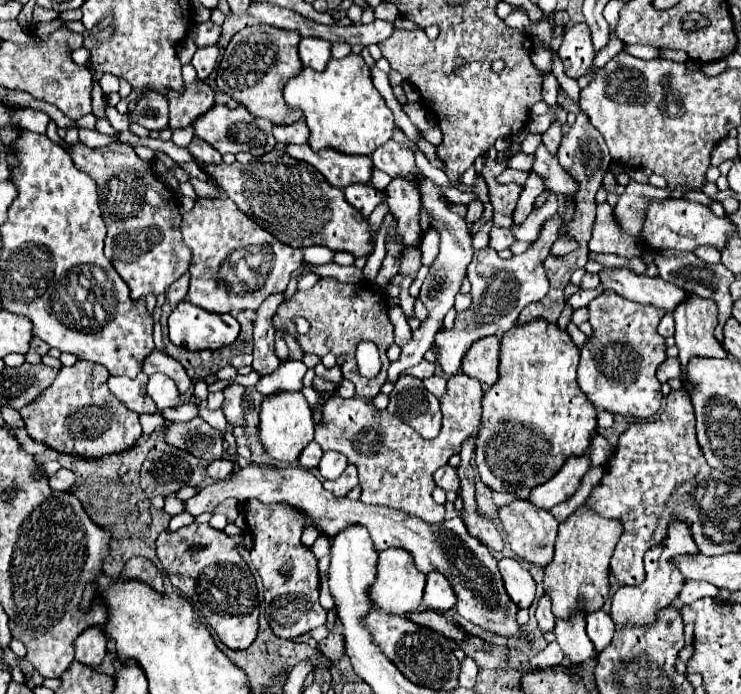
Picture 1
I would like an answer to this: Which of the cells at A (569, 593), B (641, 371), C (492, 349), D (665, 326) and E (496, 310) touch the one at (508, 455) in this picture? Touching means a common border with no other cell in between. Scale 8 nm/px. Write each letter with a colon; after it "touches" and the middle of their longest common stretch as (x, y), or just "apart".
A: apart
B: touches (579, 384)
C: touches (498, 365)
D: apart
E: touches (508, 329)

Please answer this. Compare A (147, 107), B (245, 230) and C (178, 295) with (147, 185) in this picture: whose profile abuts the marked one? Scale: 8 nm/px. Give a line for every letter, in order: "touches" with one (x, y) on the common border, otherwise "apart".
A: apart
B: touches (185, 244)
C: touches (175, 281)

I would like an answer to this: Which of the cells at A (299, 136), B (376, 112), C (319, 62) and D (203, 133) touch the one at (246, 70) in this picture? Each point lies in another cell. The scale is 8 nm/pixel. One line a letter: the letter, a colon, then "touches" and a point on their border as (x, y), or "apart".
A: touches (288, 123)
B: touches (285, 100)
C: touches (298, 53)
D: touches (255, 116)

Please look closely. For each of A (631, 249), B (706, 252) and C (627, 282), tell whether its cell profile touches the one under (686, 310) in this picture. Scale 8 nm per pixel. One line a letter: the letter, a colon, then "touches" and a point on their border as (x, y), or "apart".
A: apart
B: apart
C: touches (679, 302)

